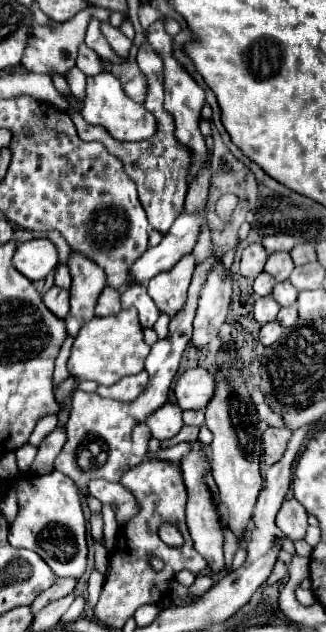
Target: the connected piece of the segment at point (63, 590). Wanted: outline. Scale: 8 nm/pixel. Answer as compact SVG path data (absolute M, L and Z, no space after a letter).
M57 579L57 583L55 583L49 591L43 591L43 593L31 603L31 611L37 613L37 611L43 609L47 603L57 601L57 599L69 595L69 593L75 589L75 583L77 583L77 579Z

